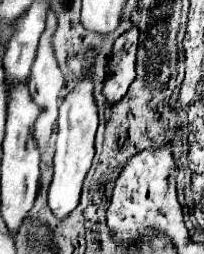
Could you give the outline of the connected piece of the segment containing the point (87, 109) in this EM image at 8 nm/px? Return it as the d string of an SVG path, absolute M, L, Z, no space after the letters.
M91 79L81 81L75 91L67 95L59 109L59 133L57 133L57 151L53 157L53 179L47 191L49 197L49 209L53 211L57 221L63 221L77 205L81 197L81 185L83 179L91 167L93 161L93 143L95 143L95 131L97 131L97 105L91 95L93 85Z

